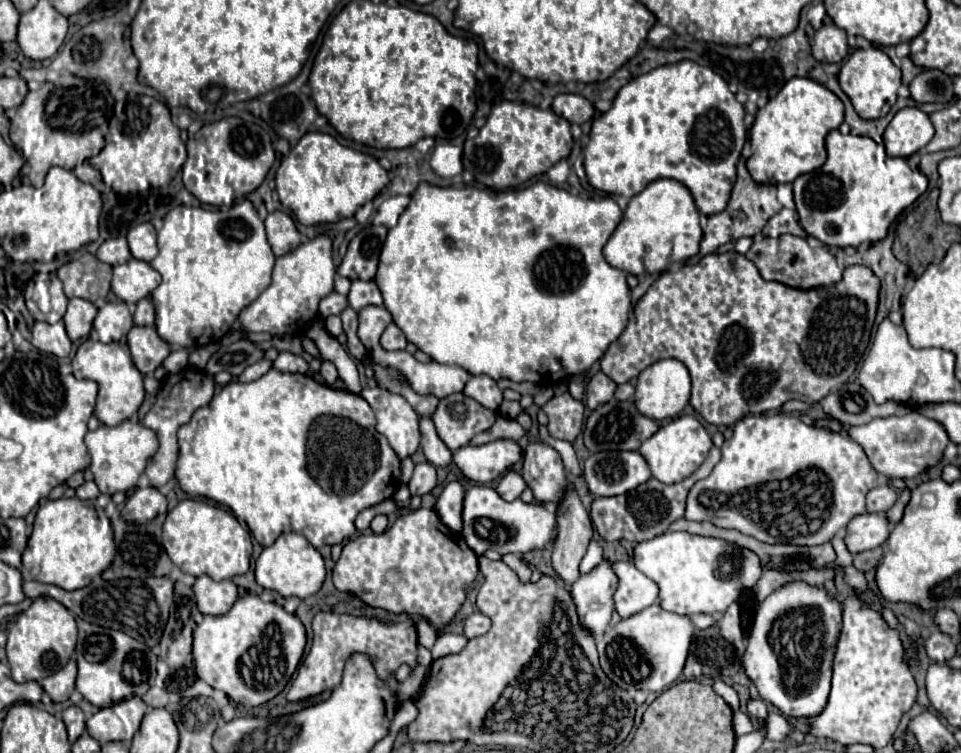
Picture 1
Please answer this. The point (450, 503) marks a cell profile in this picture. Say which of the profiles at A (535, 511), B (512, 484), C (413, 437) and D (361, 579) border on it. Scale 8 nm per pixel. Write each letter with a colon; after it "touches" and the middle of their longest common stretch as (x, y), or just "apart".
A: touches (462, 511)
B: apart
C: apart
D: touches (444, 523)

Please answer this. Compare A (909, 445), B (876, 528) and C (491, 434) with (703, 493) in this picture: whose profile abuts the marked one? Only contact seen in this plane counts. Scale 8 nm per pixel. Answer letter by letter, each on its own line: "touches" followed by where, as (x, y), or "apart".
A: touches (864, 453)
B: touches (853, 518)
C: apart

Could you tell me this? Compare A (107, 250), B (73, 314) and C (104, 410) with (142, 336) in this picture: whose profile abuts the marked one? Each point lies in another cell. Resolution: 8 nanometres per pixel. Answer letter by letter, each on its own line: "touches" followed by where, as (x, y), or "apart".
A: apart
B: apart
C: touches (128, 348)

